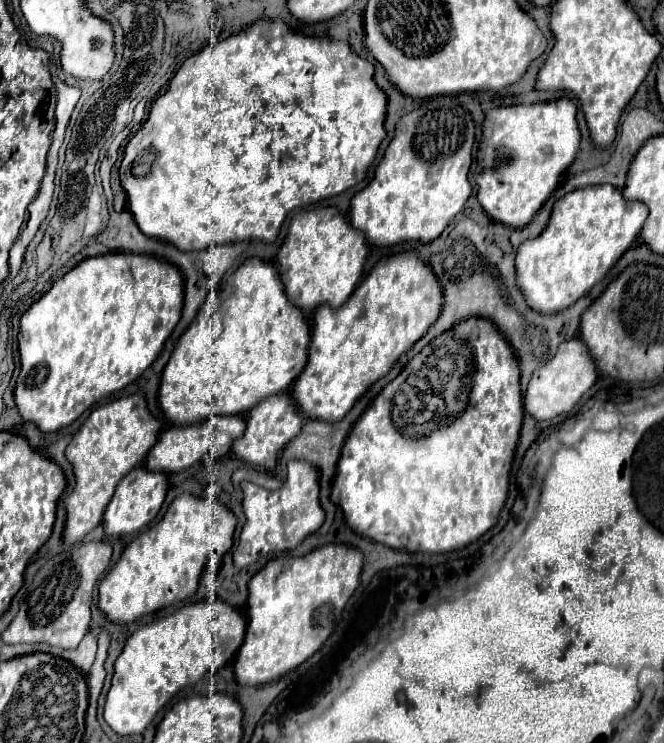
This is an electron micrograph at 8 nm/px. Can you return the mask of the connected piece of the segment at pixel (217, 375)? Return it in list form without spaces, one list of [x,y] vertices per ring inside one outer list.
[[[258,257],[246,259],[218,290],[220,307],[210,315],[198,313],[186,333],[178,339],[160,381],[160,407],[172,423],[188,425],[212,415],[242,415],[260,399],[288,391],[308,361],[310,327],[300,307],[292,305],[276,267]]]

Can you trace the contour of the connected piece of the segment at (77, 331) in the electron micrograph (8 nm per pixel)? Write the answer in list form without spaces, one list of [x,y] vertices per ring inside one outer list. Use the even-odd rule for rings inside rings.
[[[106,253],[84,259],[22,315],[18,333],[22,369],[14,391],[22,419],[36,423],[44,433],[58,431],[80,417],[84,409],[138,379],[160,355],[164,341],[176,327],[182,301],[184,277],[168,261],[138,253]]]

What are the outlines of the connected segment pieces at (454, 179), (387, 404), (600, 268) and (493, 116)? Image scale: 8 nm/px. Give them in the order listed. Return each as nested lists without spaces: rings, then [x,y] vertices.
[[[450,95],[432,97],[424,101],[416,111],[404,115],[396,125],[396,135],[390,141],[374,179],[358,191],[350,205],[352,227],[364,231],[370,245],[388,247],[400,241],[434,241],[448,227],[448,223],[460,213],[470,197],[468,171],[472,165],[474,145],[474,121],[472,115]]]
[[[490,319],[460,321],[442,335],[438,347],[430,341],[414,355],[354,423],[340,455],[330,499],[342,507],[348,527],[388,547],[424,553],[462,549],[498,521],[508,495],[522,415],[520,369],[510,343]]]
[[[612,185],[582,187],[556,201],[548,227],[540,237],[522,243],[516,255],[518,287],[530,307],[542,313],[558,313],[574,305],[632,247],[644,219],[646,205],[624,199],[622,191]]]
[[[568,97],[530,107],[502,105],[484,119],[476,185],[478,201],[498,223],[522,229],[540,211],[546,199],[560,185],[566,169],[580,149],[580,131],[576,125],[576,105]]]

